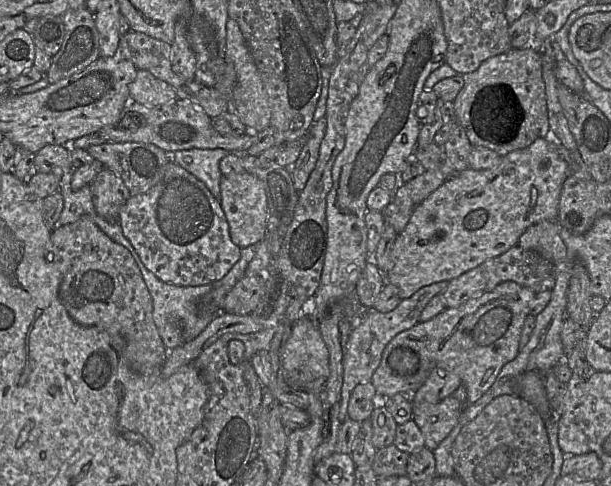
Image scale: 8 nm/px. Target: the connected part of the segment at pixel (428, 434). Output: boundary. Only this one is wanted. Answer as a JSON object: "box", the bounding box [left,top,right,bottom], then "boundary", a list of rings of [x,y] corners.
{"box":[412,395,464,450],"boundary":[[[453,395],[437,404],[412,404],[412,420],[423,435],[426,448],[435,450],[450,434],[464,406]]]}

